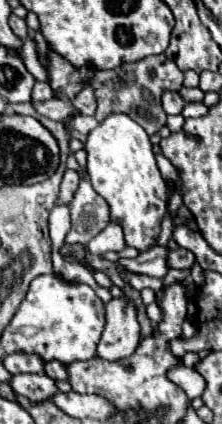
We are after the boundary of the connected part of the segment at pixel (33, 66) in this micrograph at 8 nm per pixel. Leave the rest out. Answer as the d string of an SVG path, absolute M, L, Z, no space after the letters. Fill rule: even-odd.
M30 36L24 40L24 64L26 64L28 72L30 72L34 78L38 78L38 80L42 80L42 82L48 82L46 70L42 68L40 60L38 60L38 54L36 54L36 44L34 44L34 40L32 40Z

